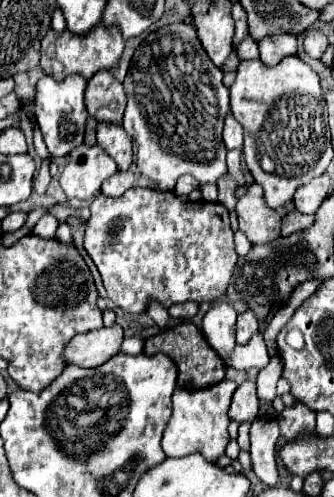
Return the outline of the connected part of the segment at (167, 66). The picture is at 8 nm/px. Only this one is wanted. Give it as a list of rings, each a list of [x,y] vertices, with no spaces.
[[[174,23],[150,33],[136,49],[126,81],[124,81],[128,107],[126,107],[122,125],[132,139],[134,161],[126,173],[116,173],[112,179],[108,179],[102,187],[102,193],[120,197],[126,189],[132,189],[132,187],[172,191],[176,185],[176,179],[186,173],[196,177],[200,187],[206,183],[218,183],[218,179],[228,173],[226,147],[222,141],[222,125],[224,125],[226,113],[230,111],[230,95],[228,95],[230,89],[222,83],[222,77],[224,77],[224,71],[210,61],[192,25]]]

